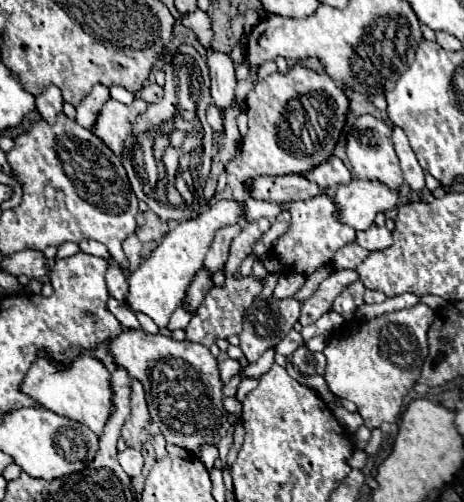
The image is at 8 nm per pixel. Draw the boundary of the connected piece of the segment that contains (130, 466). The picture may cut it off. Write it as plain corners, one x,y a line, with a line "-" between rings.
125,448
123,452
119,452
119,464
133,478
133,476
139,476
143,470
143,456
133,448

